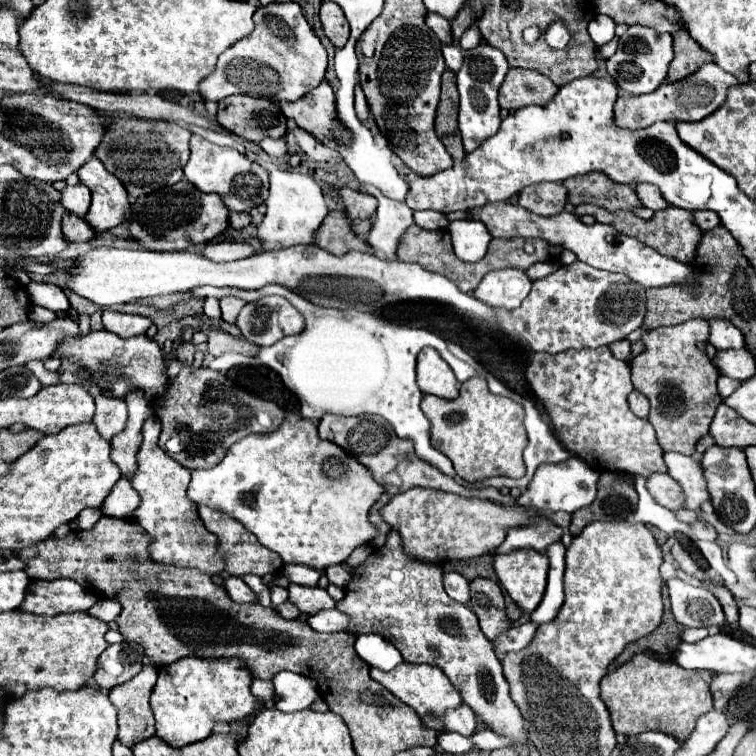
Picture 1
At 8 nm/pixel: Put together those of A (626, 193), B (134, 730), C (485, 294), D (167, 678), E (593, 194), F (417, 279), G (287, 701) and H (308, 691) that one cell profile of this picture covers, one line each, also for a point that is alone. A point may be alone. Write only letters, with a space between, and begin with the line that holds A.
A E
B
C
D
F
G H

